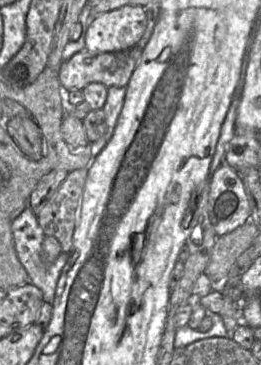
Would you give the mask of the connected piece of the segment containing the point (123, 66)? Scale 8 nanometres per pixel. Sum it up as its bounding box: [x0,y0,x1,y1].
[58,45,142,91]

